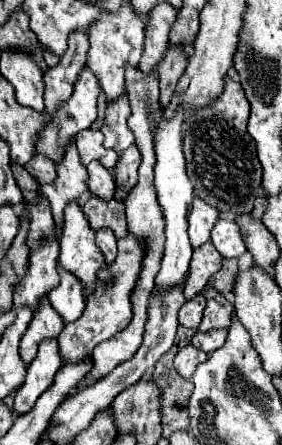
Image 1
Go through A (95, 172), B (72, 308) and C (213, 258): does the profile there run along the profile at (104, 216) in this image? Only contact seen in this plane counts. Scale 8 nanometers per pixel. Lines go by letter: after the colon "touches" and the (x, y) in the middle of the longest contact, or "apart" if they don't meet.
A: touches (102, 198)
B: apart
C: apart

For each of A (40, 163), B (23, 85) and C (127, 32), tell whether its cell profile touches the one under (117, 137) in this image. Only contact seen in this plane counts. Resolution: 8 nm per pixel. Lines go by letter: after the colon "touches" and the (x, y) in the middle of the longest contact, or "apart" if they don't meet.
A: apart
B: apart
C: touches (117, 100)

